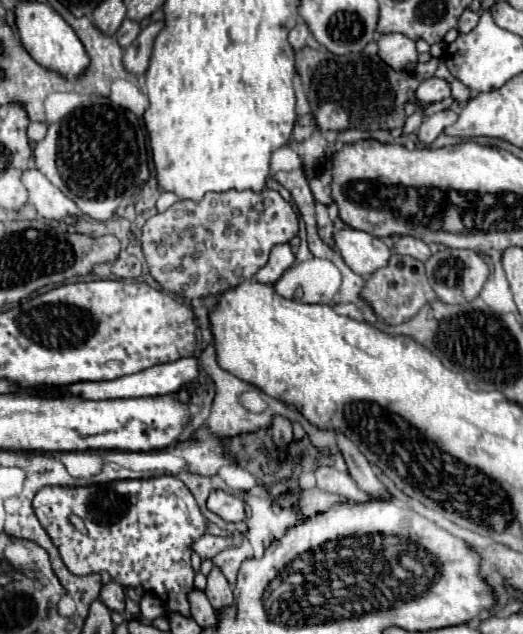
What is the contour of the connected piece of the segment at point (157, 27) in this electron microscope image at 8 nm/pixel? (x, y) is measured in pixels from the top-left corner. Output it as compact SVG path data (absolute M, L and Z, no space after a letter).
M164 21L150 23L146 29L142 29L140 37L124 51L124 67L134 75L144 75L150 63L152 47L158 37L158 33L164 29Z

